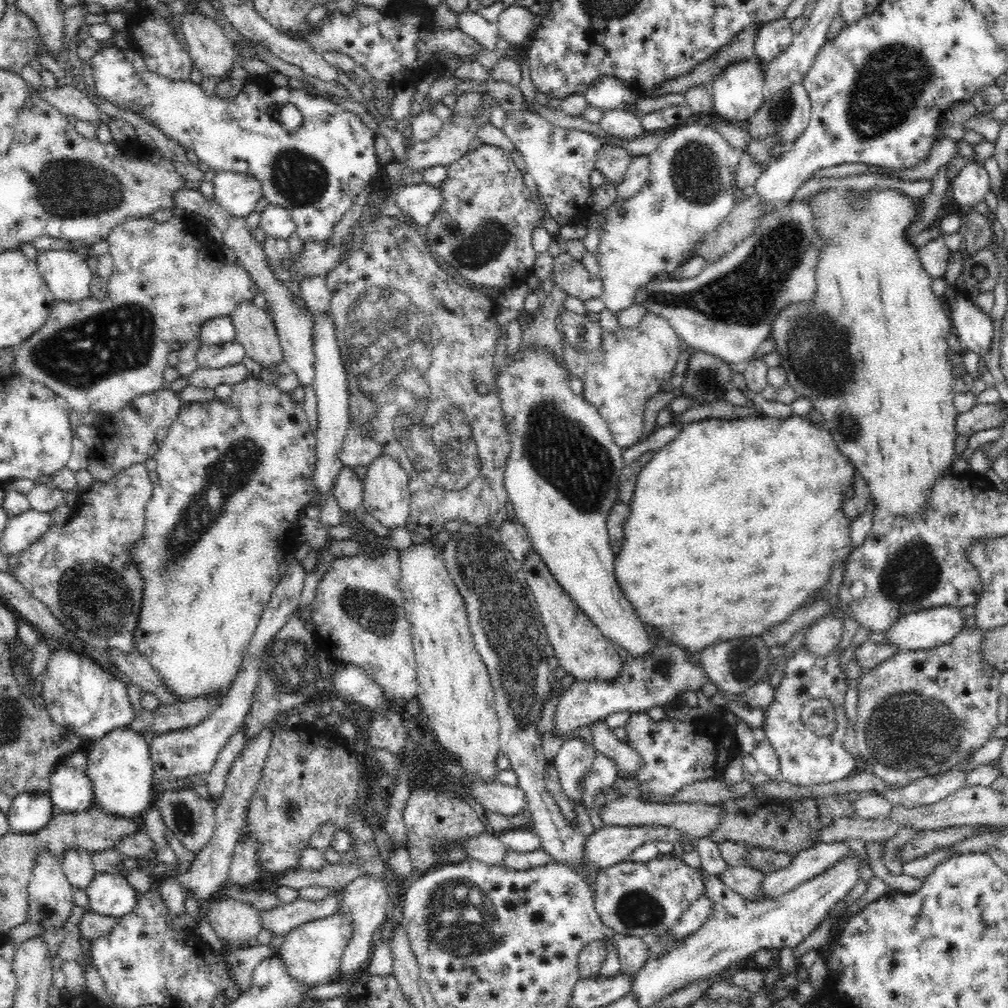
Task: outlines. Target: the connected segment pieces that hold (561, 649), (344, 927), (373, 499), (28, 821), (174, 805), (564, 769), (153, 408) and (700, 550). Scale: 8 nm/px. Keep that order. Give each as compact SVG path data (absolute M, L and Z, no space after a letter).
M534 549L525 554L523 569L546 627L549 644L553 646L554 656L558 659L560 667L576 681L588 681L592 684L596 680L608 682L616 680L620 676L624 662L620 659L614 641L604 636L574 599L566 593Z
M338 911L332 916L306 922L291 930L285 936L285 942L280 946L278 954L290 977L304 985L317 986L330 983L338 977L339 964L346 946L352 936L352 919L346 913Z
M384 453L368 466L363 479L363 499L366 512L388 529L404 527L409 517L411 490L406 469Z
M24 792L13 799L7 813L10 832L32 834L44 828L56 814L49 792Z
M170 789L155 796L152 806L160 811L165 828L180 840L184 847L196 854L208 844L215 829L215 806L207 798L200 797L192 789Z
M570 738L562 744L553 758L564 795L576 803L584 800L581 782L588 774L597 753L593 744Z
M164 388L150 394L143 394L123 406L118 412L107 414L98 427L100 444L91 452L87 470L94 481L106 482L117 472L134 464L145 464L155 459L160 443L166 438L171 422L176 420L180 407L178 391Z
M743 412L743 415L740 416L739 419L726 420L709 418L686 423L683 425L682 430L676 435L676 438L673 438L669 443L666 443L660 448L660 450L653 452L653 458L647 462L646 466L644 466L644 468L640 470L640 474L638 474L632 500L628 503L630 510L628 520L626 520L624 524L624 542L620 552L615 555L614 560L616 580L622 589L622 593L624 593L624 597L630 601L632 609L636 611L636 615L640 617L642 624L650 624L653 628L658 628L659 632L664 635L664 637L670 639L670 641L676 643L676 645L688 649L688 651L696 655L698 655L702 649L709 647L711 644L716 644L717 642L724 642L736 637L761 636L761 634L764 634L768 629L784 622L784 620L786 620L795 610L798 610L800 606L803 606L810 596L814 596L814 594L816 594L816 592L828 582L828 577L832 574L834 566L836 566L838 562L842 562L846 556L849 556L848 552L850 552L850 549L852 548L850 545L852 544L852 540L850 539L851 521L842 511L842 504L844 504L844 494L846 494L846 490L848 490L848 488L852 486L852 482L854 482L854 475L855 467L848 461L848 458L845 458L842 452L840 452L838 445L836 445L836 441L834 441L834 437L832 437L832 434L828 431L828 427L826 427L824 422L823 425L820 426L815 424L808 419L807 415L799 416L793 414L786 419L777 419L774 417L768 417L767 415L762 416L761 413Z

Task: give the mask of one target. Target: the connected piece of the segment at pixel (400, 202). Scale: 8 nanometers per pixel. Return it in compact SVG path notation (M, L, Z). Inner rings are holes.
M414 183L396 190L395 201L397 206L401 208L401 217L423 230L441 208L443 198L441 197L440 188L429 186L426 183Z

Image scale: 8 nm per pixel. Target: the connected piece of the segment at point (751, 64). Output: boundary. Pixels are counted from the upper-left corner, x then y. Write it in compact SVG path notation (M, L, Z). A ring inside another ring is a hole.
M757 56L732 63L727 66L712 82L709 89L712 93L714 115L734 124L744 125L746 120L758 110L765 100L765 80Z

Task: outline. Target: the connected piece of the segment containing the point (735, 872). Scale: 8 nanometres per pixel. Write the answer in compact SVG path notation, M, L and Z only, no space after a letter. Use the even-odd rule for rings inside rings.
M727 864L725 871L719 877L736 894L741 894L750 900L763 900L760 885L765 877L764 872L748 868L747 866L732 867Z

